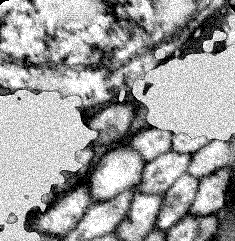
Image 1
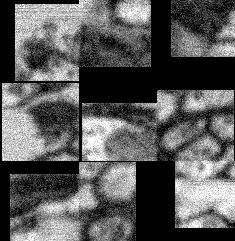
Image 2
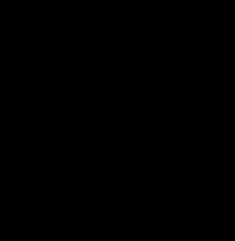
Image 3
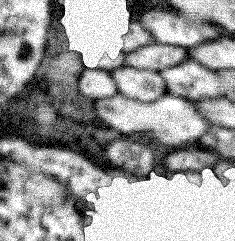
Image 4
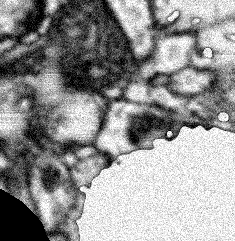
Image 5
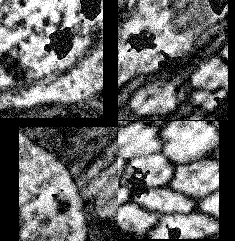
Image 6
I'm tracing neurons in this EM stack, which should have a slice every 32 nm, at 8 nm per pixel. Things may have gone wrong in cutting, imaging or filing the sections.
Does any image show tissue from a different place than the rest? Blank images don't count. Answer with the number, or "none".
5

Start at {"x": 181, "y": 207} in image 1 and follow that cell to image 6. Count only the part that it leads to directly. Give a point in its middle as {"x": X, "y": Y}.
{"x": 161, "y": 199}

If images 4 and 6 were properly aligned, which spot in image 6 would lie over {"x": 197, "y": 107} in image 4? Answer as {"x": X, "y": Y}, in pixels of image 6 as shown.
{"x": 202, "y": 153}

